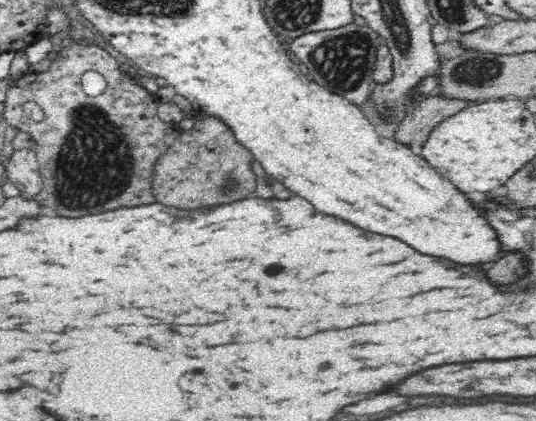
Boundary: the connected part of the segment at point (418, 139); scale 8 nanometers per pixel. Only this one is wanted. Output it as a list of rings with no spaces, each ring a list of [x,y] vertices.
[[[437,94],[430,95],[422,99],[416,108],[397,123],[393,139],[408,147],[423,147],[438,124],[470,105],[470,101],[444,99]]]

